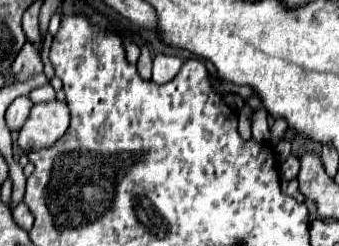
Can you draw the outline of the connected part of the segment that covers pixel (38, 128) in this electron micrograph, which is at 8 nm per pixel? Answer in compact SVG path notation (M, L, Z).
M42 102L34 104L26 124L20 128L18 144L24 152L52 146L62 138L70 124L70 110L66 102Z

